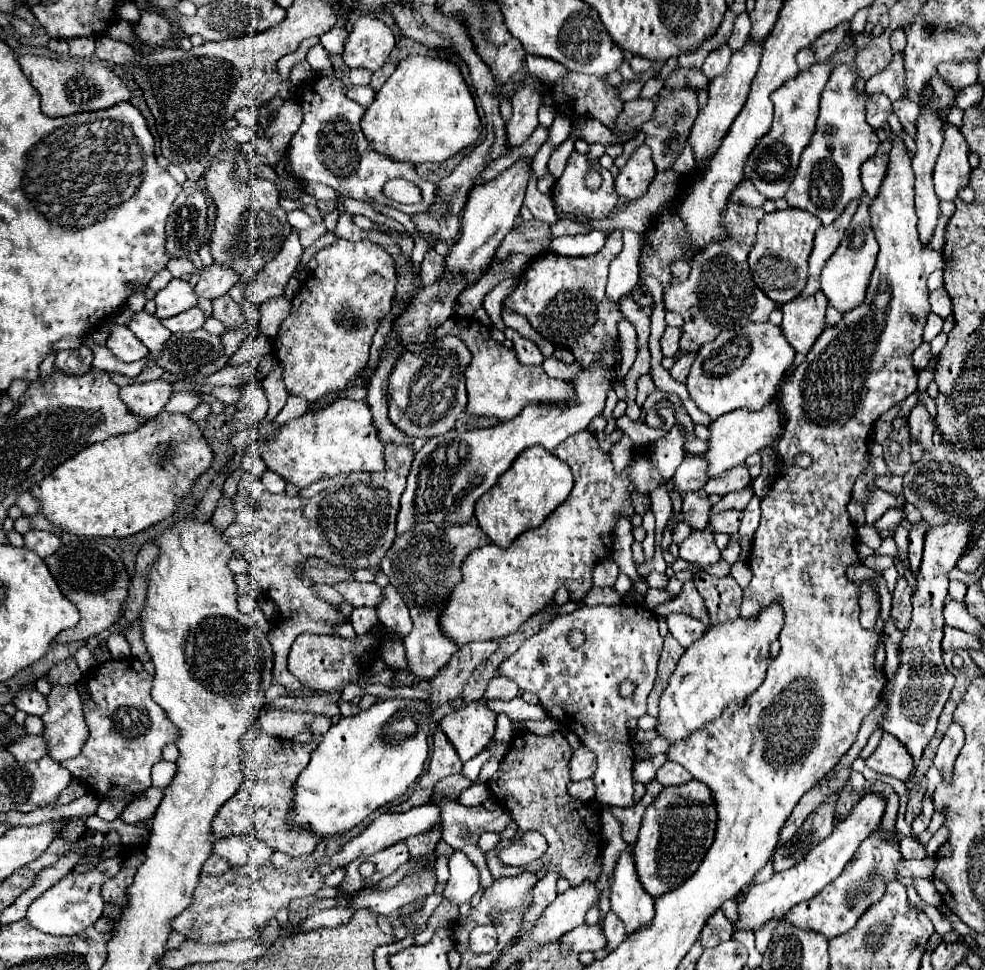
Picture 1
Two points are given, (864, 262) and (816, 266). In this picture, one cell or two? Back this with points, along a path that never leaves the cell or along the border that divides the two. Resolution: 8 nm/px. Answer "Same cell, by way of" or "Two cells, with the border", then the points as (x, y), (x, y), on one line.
Two cells, with the border (819, 279), (822, 269), (824, 269), (830, 257), (832, 257), (834, 251), (840, 246), (842, 237), (858, 208)

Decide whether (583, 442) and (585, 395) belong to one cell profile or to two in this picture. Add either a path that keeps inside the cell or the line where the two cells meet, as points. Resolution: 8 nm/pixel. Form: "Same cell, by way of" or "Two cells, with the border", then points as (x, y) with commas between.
Two cells, with the border (554, 453), (556, 447), (570, 437), (570, 435), (587, 430)

